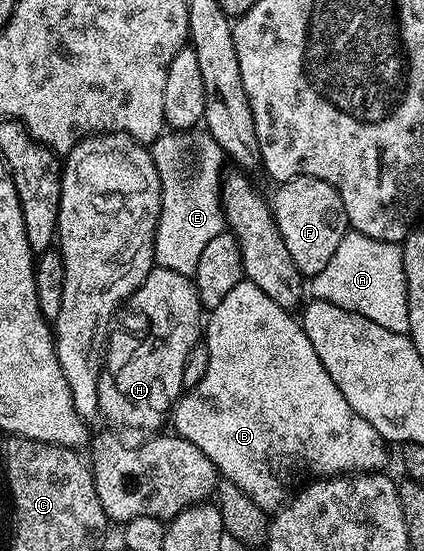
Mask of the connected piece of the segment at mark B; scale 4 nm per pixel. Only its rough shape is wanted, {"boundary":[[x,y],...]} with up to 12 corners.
{"boundary":[[233,285],[173,431],[257,506],[389,443],[292,312]]}

